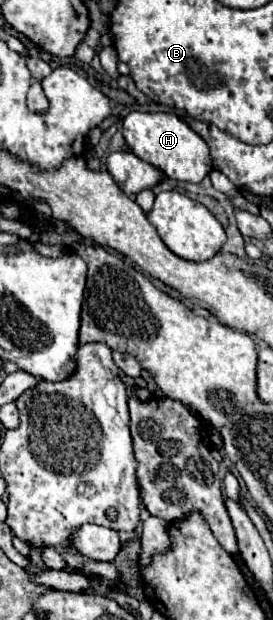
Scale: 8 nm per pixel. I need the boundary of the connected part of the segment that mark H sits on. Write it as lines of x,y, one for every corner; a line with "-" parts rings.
130,112
122,120
122,136
128,148
144,162
160,168
168,178
182,182
202,182
212,170
212,158
208,144
176,114
166,112

